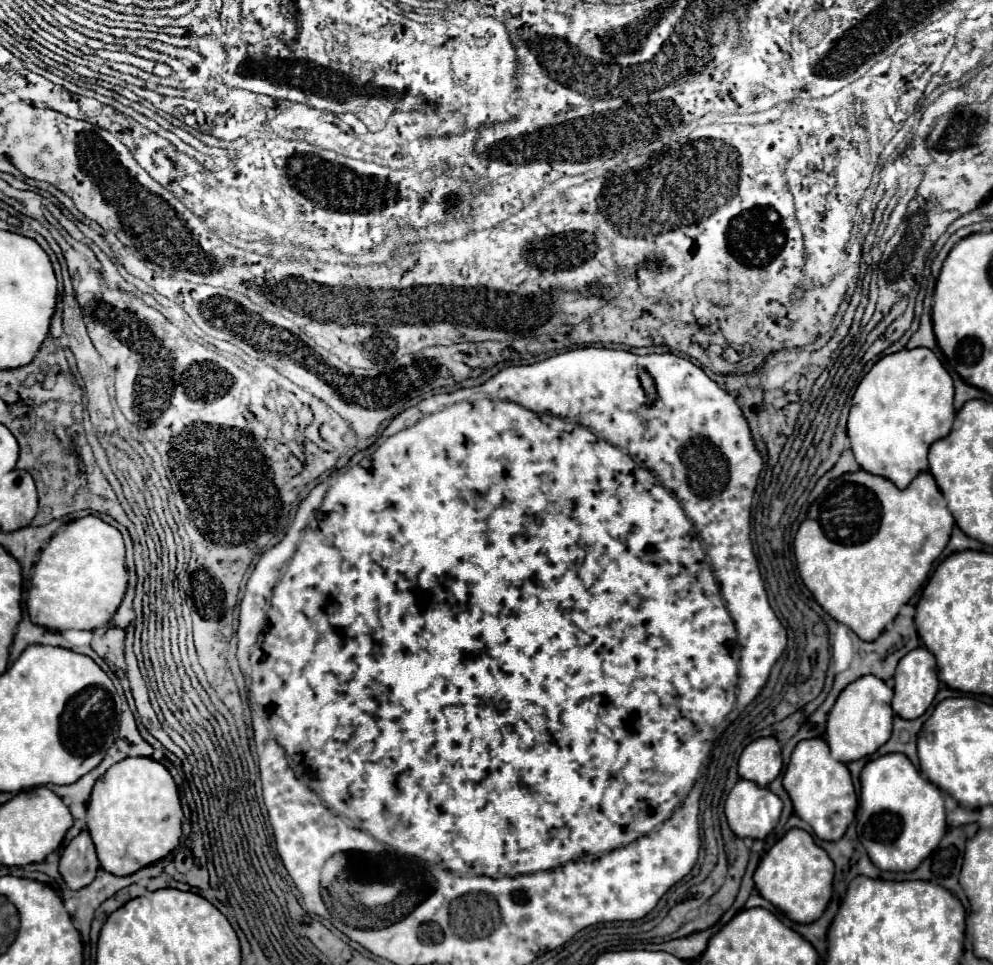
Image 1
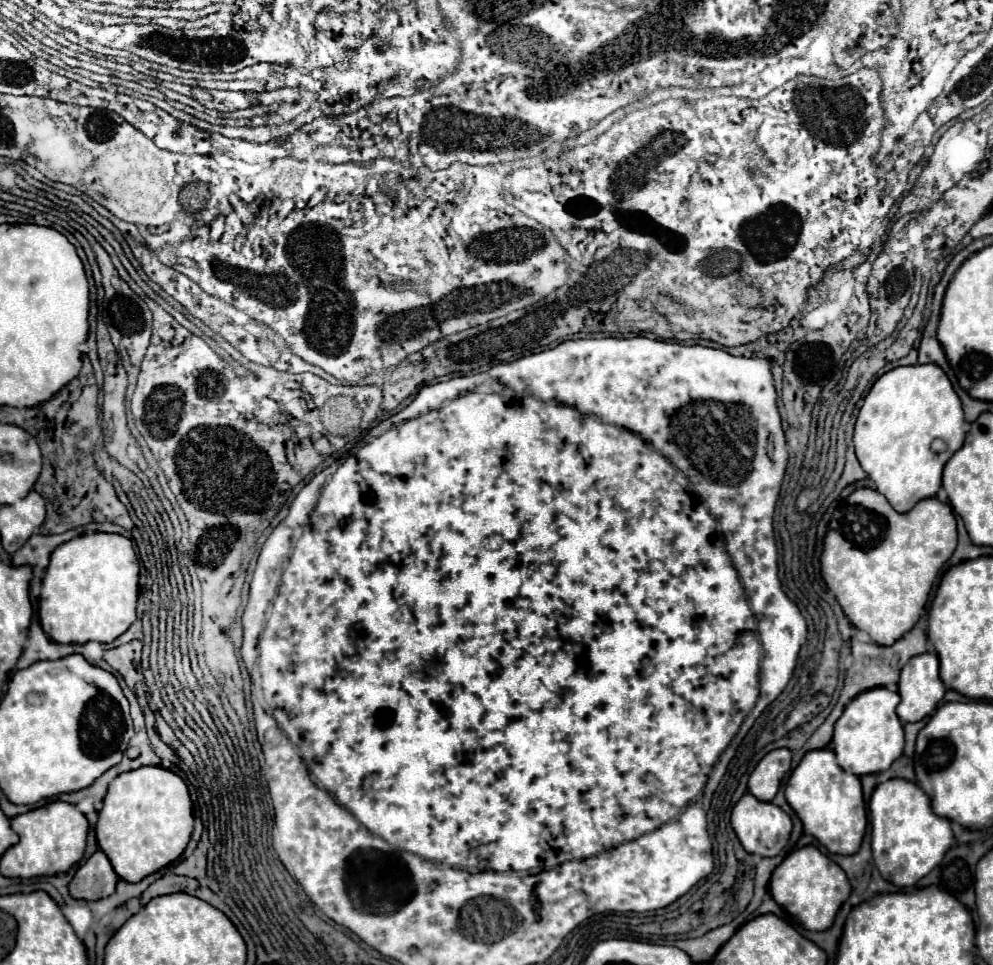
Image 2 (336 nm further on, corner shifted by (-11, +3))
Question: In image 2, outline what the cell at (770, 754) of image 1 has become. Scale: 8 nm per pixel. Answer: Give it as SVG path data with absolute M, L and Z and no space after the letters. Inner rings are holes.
M786 748L768 752L750 774L748 792L762 802L770 802L776 796L782 778L790 772L790 762L792 754Z

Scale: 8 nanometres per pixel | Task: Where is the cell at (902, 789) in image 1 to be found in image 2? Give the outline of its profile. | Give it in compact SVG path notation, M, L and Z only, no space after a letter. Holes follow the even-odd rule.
M902 778L880 784L870 798L870 826L872 826L872 858L886 882L898 888L914 886L934 866L938 866L952 846L952 828L946 818L932 812L930 798L914 784Z

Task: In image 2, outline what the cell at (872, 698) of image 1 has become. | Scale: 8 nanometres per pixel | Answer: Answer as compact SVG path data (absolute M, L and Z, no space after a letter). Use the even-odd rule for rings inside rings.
M872 688L858 694L844 710L844 714L834 724L832 750L844 772L866 776L886 772L894 760L902 756L904 748L904 730L902 722L896 716L896 706L900 696L888 688Z

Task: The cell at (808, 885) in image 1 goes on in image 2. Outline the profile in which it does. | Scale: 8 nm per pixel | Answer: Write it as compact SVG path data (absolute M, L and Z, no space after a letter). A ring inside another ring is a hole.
M804 846L790 856L772 872L770 880L770 894L786 912L796 916L806 930L828 930L834 922L838 908L850 896L850 882L844 870L824 856L814 846Z

